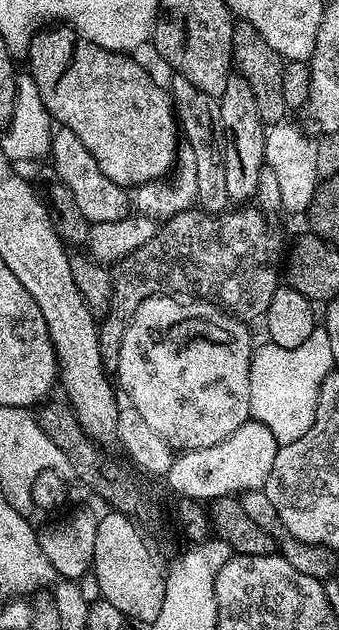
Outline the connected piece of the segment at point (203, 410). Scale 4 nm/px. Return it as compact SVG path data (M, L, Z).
M152 295L151 298L145 300L137 309L137 313L133 313L133 317L129 321L129 329L125 329L125 337L121 341L121 349L119 350L119 366L117 368L117 387L120 392L127 394L126 402L137 409L137 413L141 413L141 417L145 417L146 423L156 431L161 437L165 437L165 441L176 452L196 451L197 449L209 449L209 445L217 445L221 441L225 441L225 437L232 435L237 429L241 429L241 425L245 425L251 419L251 406L249 405L249 365L251 364L251 353L253 350L253 342L251 343L251 331L246 322L239 321L234 325L235 331L231 328L232 320L228 318L220 308L214 303L206 301L184 301L179 297L168 297L162 295Z

